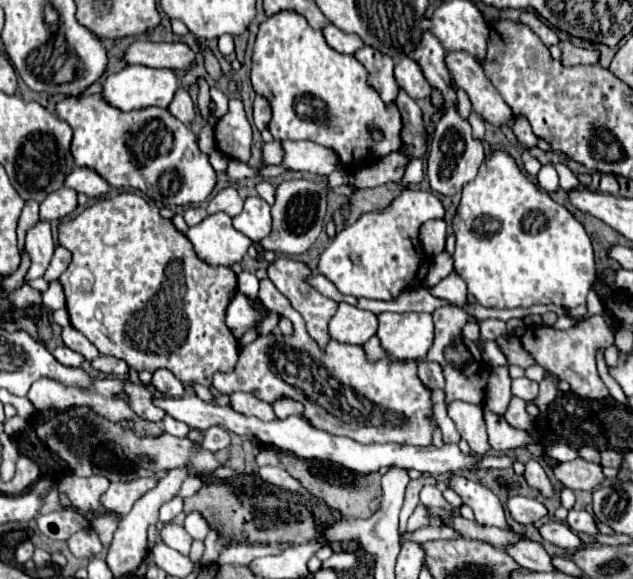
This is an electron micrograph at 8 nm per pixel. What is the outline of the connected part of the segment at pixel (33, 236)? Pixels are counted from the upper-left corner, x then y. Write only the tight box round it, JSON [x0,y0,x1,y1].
[25,222,53,280]

